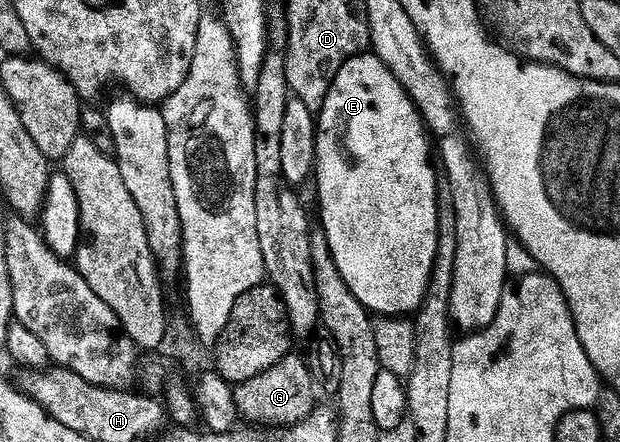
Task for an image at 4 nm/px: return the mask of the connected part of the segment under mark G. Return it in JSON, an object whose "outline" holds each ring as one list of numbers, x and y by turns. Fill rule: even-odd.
{"outline":[[292,354,281,362,277,362,277,366,269,366,269,370,265,370,265,374,257,374,257,378,249,378,249,382,238,385,235,388,235,406,244,421,253,420,267,424,290,426,309,418,309,414,317,407,315,394,317,395,317,387,313,374,310,372,308,361,302,355,299,357,298,354]]}

